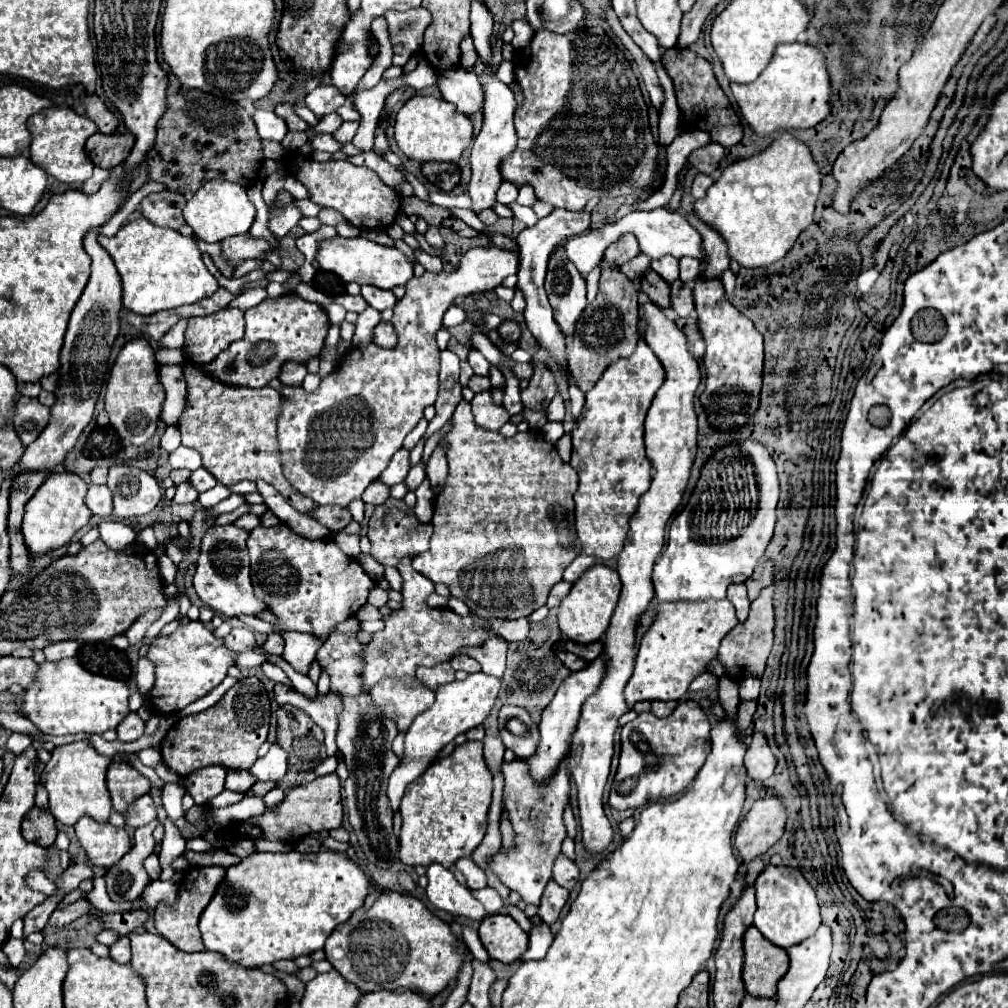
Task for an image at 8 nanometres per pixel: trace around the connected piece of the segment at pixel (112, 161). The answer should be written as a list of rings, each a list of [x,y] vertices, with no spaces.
[[[95,133],[93,137],[87,139],[87,155],[91,161],[101,167],[101,169],[113,169],[125,163],[135,139],[131,133],[113,133],[113,135],[103,135]]]

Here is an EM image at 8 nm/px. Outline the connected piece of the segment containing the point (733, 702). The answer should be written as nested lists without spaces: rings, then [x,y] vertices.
[[[723,677],[719,683],[719,703],[727,713],[735,713],[739,705],[739,691],[737,691],[737,681]]]

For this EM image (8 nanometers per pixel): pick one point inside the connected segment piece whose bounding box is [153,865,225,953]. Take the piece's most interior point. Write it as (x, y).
(177, 923)

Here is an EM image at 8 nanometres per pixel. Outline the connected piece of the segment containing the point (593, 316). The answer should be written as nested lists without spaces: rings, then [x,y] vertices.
[[[607,267],[601,273],[599,281],[599,293],[595,301],[591,301],[585,311],[581,313],[581,319],[575,325],[575,333],[569,343],[569,371],[575,383],[581,391],[589,391],[595,387],[597,379],[603,375],[603,371],[611,365],[611,361],[617,361],[621,357],[629,357],[639,341],[639,291],[635,289],[633,281],[627,279],[617,267]]]

